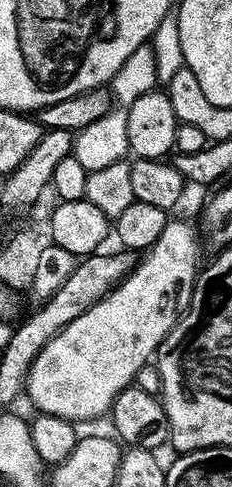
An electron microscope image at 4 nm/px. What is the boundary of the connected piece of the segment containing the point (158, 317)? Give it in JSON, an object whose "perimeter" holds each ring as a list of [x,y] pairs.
{"perimeter":[[[167,220],[160,239],[156,239],[151,249],[145,250],[143,257],[146,258],[143,261],[141,258],[135,264],[133,271],[118,284],[118,288],[113,289],[103,301],[84,311],[84,315],[72,319],[68,327],[59,331],[42,348],[32,363],[24,386],[25,396],[30,396],[39,414],[56,415],[75,423],[90,421],[93,417],[105,418],[109,414],[116,395],[131,388],[137,372],[157,354],[159,345],[174,328],[180,316],[178,305],[187,304],[185,301],[194,289],[194,277],[196,281],[200,273],[198,247],[200,249],[200,233],[195,226],[193,229],[186,221]]]}

